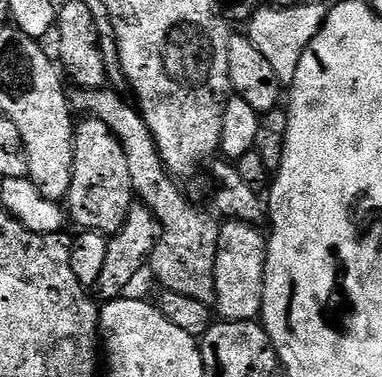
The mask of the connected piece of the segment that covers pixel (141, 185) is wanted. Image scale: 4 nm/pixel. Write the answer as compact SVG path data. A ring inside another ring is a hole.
M76 90L70 96L70 104L77 113L83 114L85 117L93 120L101 120L113 135L116 136L118 142L126 158L130 168L130 178L132 179L132 191L135 199L144 207L148 208L156 218L158 225L158 239L155 248L150 257L150 272L156 275L156 280L161 285L161 289L177 292L178 294L186 294L186 298L194 298L198 302L208 304L213 299L212 290L212 270L216 261L216 234L218 231L217 221L212 221L204 212L199 212L196 208L188 205L188 200L184 197L184 192L179 188L177 181L173 179L156 150L156 144L152 141L152 135L148 133L148 128L144 125L139 111L131 103L128 104L119 96L120 92L116 90Z

